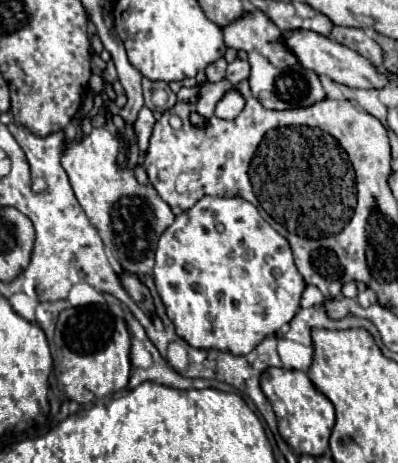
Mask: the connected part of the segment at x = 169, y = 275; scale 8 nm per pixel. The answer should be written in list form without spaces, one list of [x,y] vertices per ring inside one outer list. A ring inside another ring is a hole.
[[[204,196],[190,210],[176,216],[174,224],[158,240],[154,282],[178,336],[194,348],[214,348],[234,356],[248,354],[266,336],[276,334],[288,324],[300,308],[300,294],[306,286],[304,280],[300,286],[300,272],[294,264],[288,240],[280,236],[250,202],[236,196]]]

